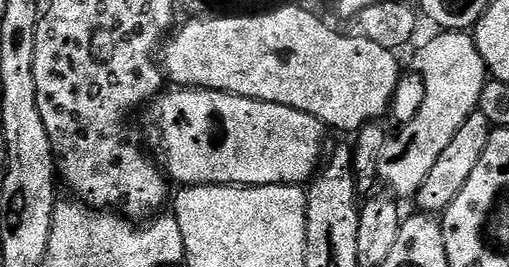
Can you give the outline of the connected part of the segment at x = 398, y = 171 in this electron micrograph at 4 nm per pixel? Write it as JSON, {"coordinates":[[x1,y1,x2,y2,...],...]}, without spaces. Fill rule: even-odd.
{"coordinates":[[440,30,435,34,433,40,426,41,416,52,416,68,424,79,424,97,412,121,385,143,380,155,379,179,383,183,385,180,397,197,415,197,422,182,426,182,426,174,434,170,434,162,442,158,442,150,450,146,450,138,458,134,458,126,479,109,482,86,490,79,475,39,467,31]]}

